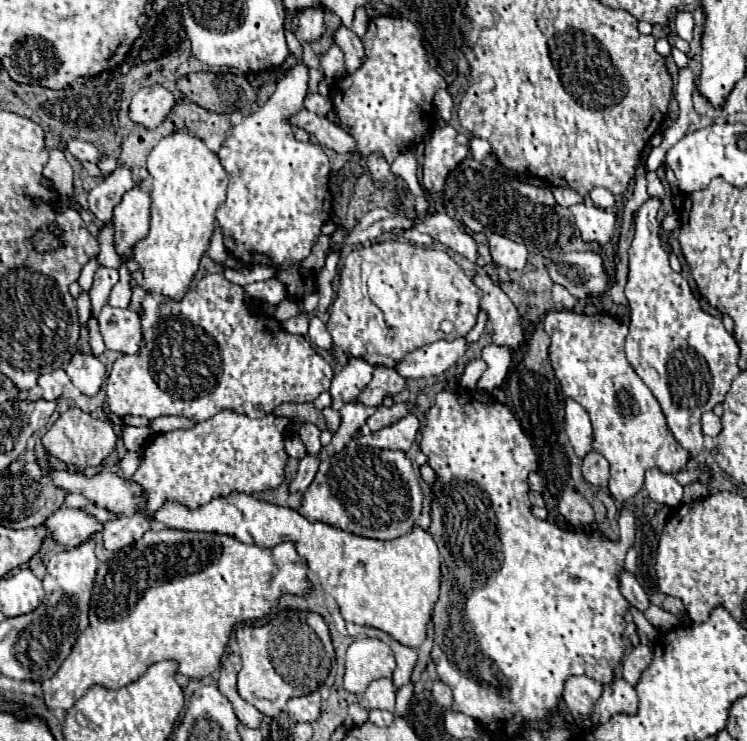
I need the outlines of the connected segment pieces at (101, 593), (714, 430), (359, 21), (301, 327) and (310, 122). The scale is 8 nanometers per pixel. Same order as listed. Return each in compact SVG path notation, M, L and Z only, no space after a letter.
M167 527L151 529L131 547L117 551L113 559L99 563L89 605L89 627L79 635L77 645L73 645L69 657L61 663L61 669L51 679L41 681L41 697L49 711L57 707L69 711L93 685L121 689L137 681L149 665L167 659L177 663L177 675L185 675L189 679L211 675L221 663L237 621L261 619L283 593L303 595L309 587L307 563L299 557L293 543L263 549L257 545L245 545L229 535L189 533Z
M713 411L703 413L701 423L703 423L703 435L707 435L707 437L717 437L719 435L719 431L721 431L721 419Z
M357 9L355 17L353 17L353 25L351 25L351 29L353 29L359 37L363 37L365 31L367 31L367 23L369 23L369 15L365 13L365 9Z
M302 312L297 317L291 317L283 323L283 329L291 334L306 336L308 333L309 317L307 313Z
M301 109L293 117L289 117L289 123L293 127L305 129L309 135L313 135L319 141L319 145L329 147L337 153L353 153L355 151L355 139L347 131L343 131L339 125L331 123L325 117L317 117L315 113L311 113L307 109Z

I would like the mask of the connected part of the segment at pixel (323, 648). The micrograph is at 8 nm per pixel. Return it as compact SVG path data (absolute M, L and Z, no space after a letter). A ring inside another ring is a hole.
M283 609L263 625L237 627L241 647L241 671L237 675L239 695L263 715L277 717L289 699L309 695L321 685L333 685L337 663L325 619L313 611Z

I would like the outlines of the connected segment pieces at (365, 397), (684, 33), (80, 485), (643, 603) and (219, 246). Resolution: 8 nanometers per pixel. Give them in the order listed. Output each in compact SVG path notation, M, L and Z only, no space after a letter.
M379 365L374 367L371 383L363 389L363 393L361 393L361 397L357 401L361 405L379 407L381 401L383 401L383 397L401 393L403 389L405 389L405 379L401 375L397 375L395 369Z
M679 13L677 19L675 19L675 25L677 25L677 35L685 41L691 43L693 39L693 15L691 13Z
M53 471L53 483L67 493L83 493L97 507L105 507L113 513L141 511L143 489L133 481L127 481L115 473L101 471L95 477L85 477L81 473Z
M621 569L617 573L617 579L619 579L619 587L621 587L619 591L621 591L621 595L633 607L637 607L639 611L645 611L649 607L649 599L647 599L647 593L643 591L643 587L639 585L639 581L635 579L635 575L629 573L629 571L625 571L625 569Z
M215 229L215 233L213 233L213 237L211 237L211 245L209 245L209 257L215 261L215 263L223 263L225 261L225 253L227 253L227 249L225 249L225 245L223 245L223 235L221 235L221 231L219 229Z

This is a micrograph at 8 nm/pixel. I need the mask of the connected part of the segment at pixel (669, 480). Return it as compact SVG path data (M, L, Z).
M649 469L645 473L645 489L647 489L649 497L657 503L663 503L669 507L681 505L683 487L679 483L675 483L673 475L661 473L659 469Z

